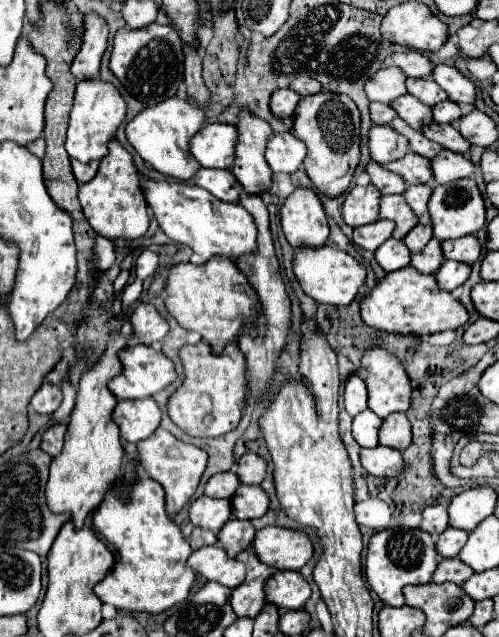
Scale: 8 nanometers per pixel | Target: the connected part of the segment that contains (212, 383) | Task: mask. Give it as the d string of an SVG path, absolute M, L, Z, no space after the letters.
M201 341L197 345L185 345L179 351L185 365L185 381L171 395L167 411L171 421L189 433L191 437L221 437L233 431L245 409L247 401L247 359L237 343L229 343L221 355L211 353L211 347Z

